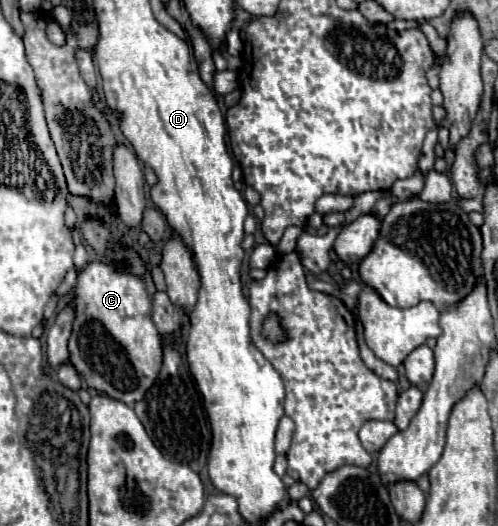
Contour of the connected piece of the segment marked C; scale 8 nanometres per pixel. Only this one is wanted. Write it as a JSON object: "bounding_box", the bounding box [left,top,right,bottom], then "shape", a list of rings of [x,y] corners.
{"bounding_box":[68,263,162,407],"shape":[[[90,263],[78,273],[74,301],[76,319],[68,341],[72,365],[90,389],[132,407],[154,385],[162,367],[162,339],[150,319],[150,295],[142,277],[122,273],[108,263]]]}

